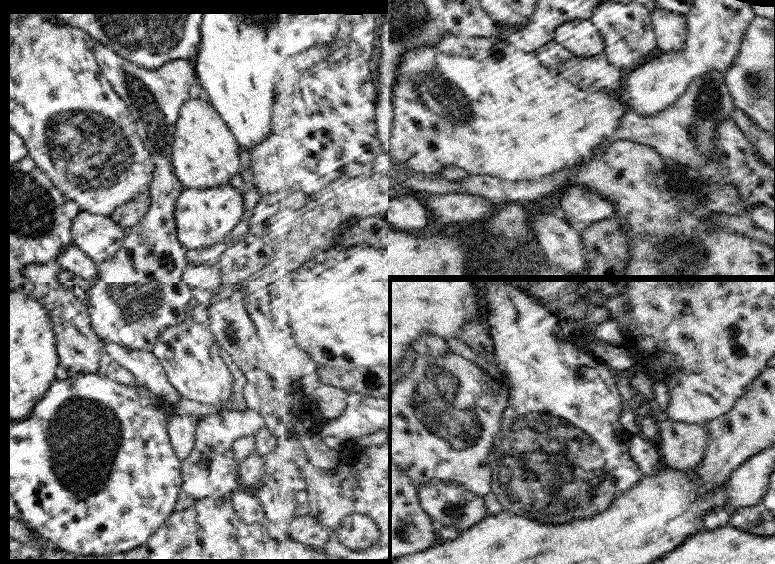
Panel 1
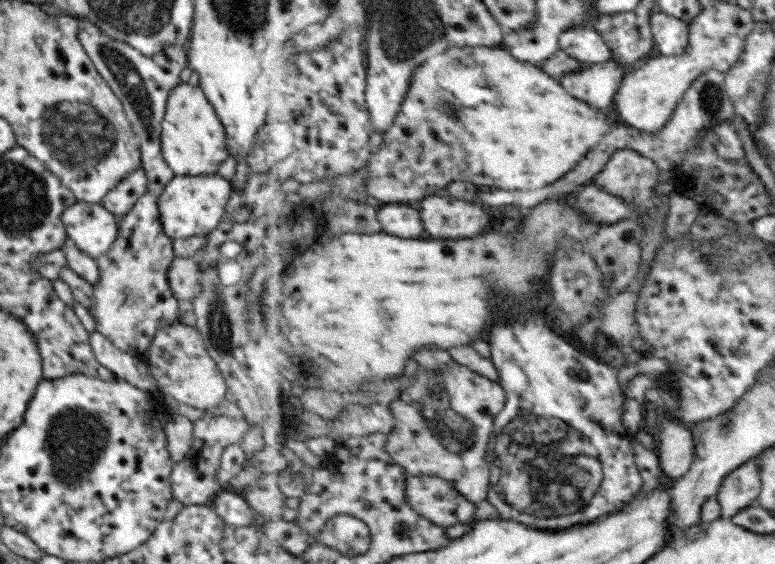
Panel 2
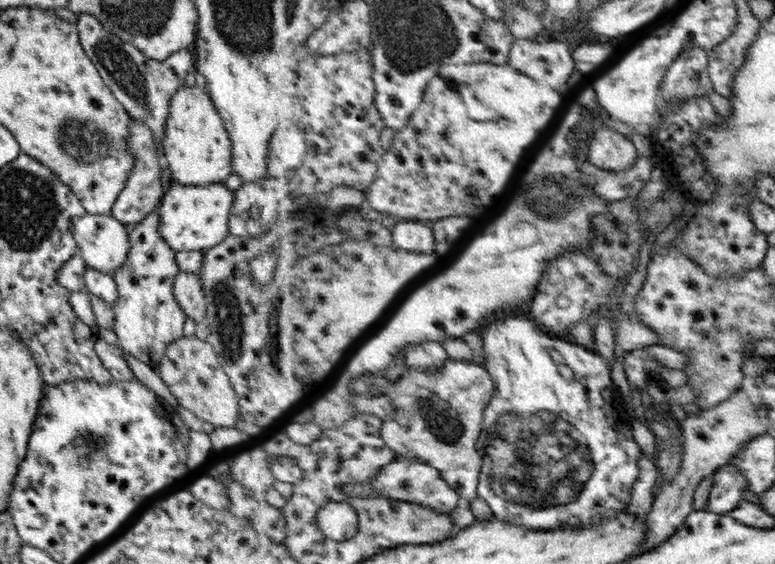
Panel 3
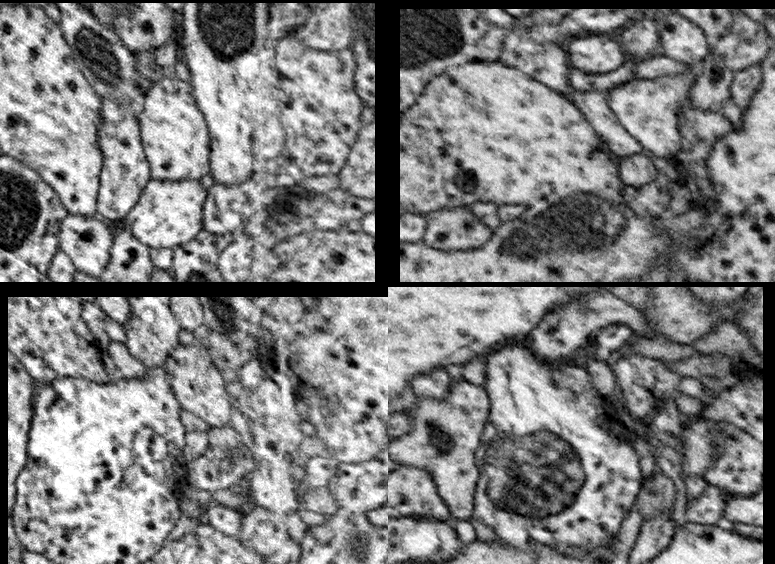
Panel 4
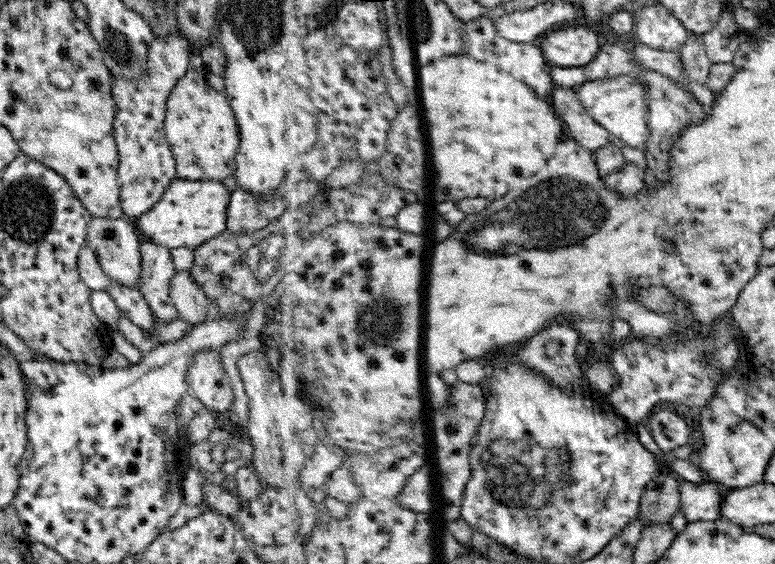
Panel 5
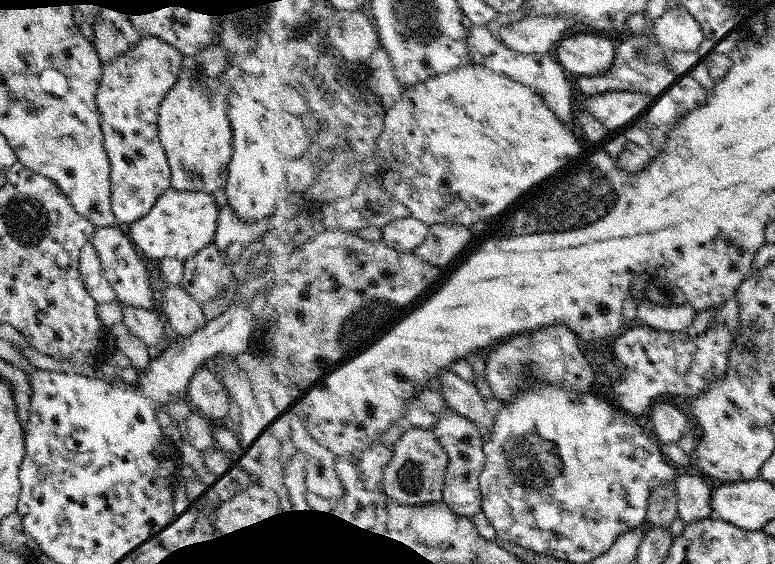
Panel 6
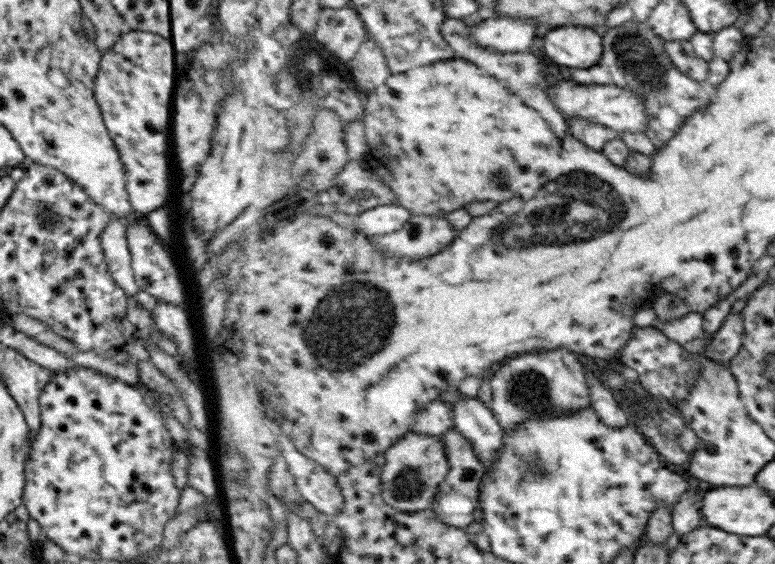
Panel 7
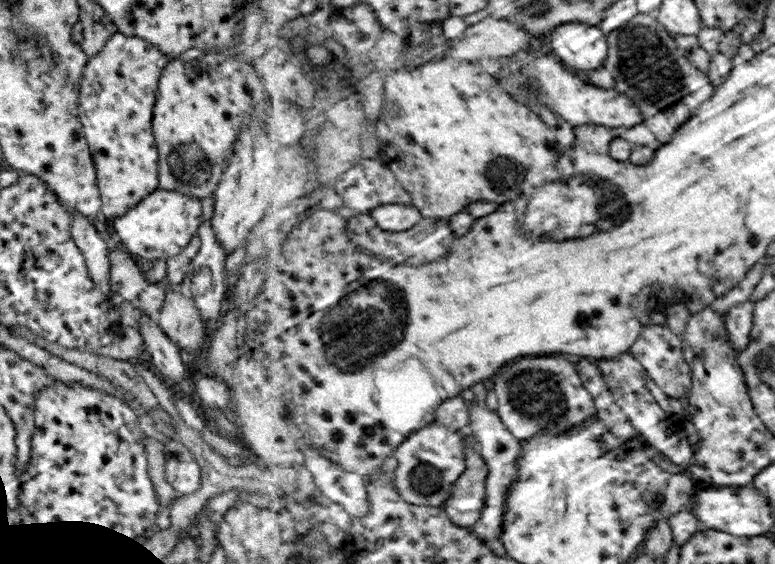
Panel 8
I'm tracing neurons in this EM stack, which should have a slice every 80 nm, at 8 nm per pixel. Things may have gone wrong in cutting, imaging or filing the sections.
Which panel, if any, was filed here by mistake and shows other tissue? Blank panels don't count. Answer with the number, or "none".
none

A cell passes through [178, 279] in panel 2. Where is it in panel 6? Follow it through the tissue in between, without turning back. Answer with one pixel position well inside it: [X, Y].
[183, 316]

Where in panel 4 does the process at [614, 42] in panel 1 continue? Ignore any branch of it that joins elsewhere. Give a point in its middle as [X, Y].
[643, 40]

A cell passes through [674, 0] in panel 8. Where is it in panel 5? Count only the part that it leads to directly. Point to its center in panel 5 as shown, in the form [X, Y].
[657, 27]

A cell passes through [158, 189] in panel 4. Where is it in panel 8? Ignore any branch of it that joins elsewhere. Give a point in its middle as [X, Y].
[162, 224]

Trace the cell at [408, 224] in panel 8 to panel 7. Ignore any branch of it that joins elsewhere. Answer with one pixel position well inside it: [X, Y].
[382, 221]

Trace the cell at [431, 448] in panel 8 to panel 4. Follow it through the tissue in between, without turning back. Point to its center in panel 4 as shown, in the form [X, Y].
[408, 492]

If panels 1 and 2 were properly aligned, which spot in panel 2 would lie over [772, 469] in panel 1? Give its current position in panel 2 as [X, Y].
[768, 470]

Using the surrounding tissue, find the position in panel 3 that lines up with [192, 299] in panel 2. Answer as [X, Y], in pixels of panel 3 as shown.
[203, 311]

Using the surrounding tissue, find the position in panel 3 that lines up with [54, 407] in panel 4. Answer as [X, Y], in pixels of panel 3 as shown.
[56, 404]

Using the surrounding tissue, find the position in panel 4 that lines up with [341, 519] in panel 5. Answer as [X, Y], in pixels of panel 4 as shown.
[330, 534]

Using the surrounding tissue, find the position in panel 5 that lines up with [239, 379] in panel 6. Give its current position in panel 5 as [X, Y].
[245, 370]

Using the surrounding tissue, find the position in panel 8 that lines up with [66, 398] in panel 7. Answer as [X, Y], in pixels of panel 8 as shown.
[53, 400]

